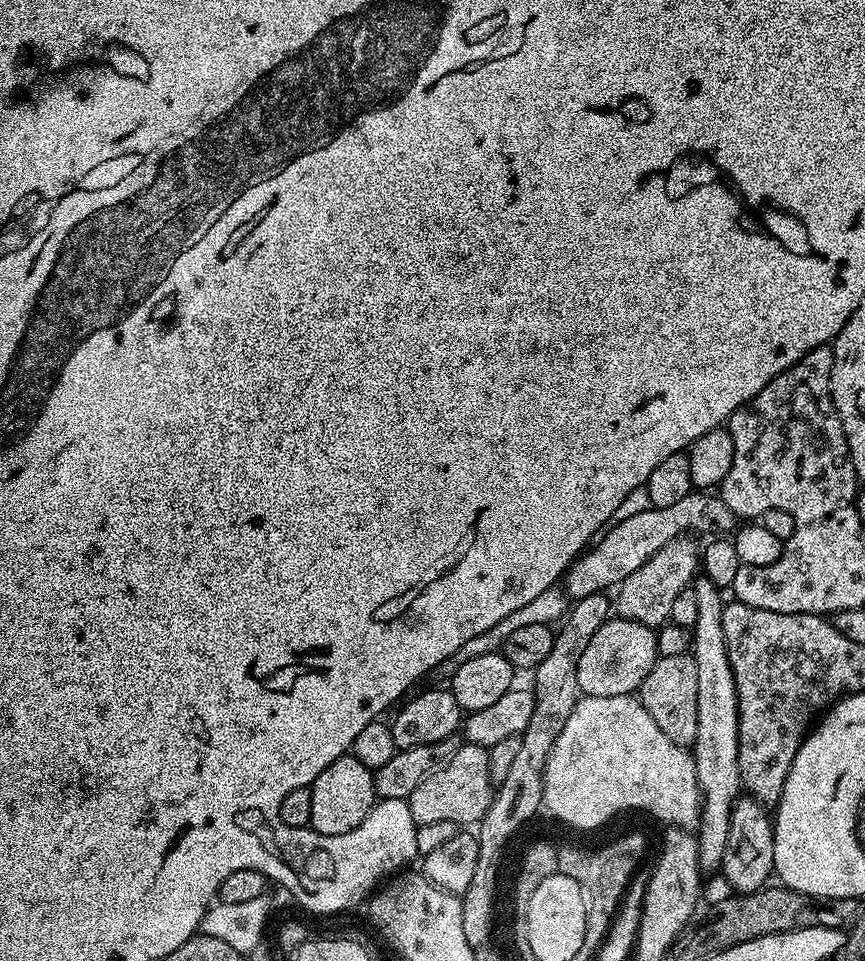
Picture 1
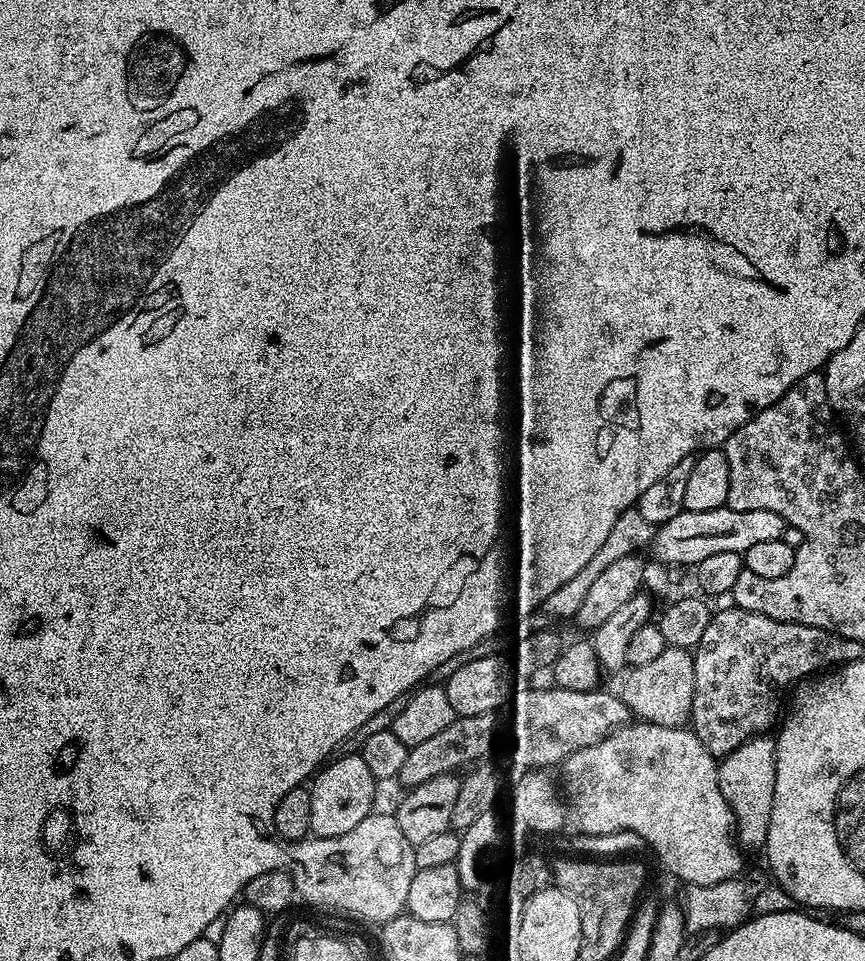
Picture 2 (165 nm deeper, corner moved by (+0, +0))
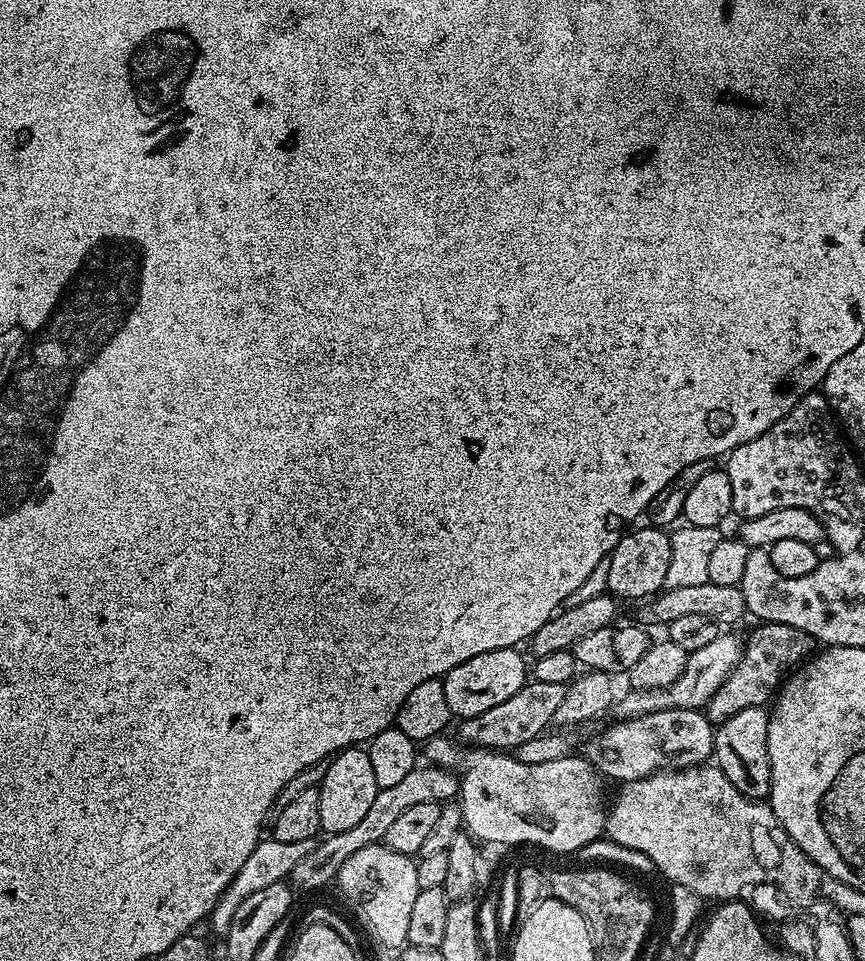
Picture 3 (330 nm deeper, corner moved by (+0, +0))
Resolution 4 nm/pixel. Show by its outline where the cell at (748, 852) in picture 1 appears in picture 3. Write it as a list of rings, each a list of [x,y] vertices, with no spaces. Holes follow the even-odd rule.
[[[750,706],[750,710],[738,710],[734,718],[726,718],[715,729],[712,738],[714,764],[730,778],[734,790],[752,800],[765,799],[772,791],[772,771],[768,757],[768,714],[767,707]]]

